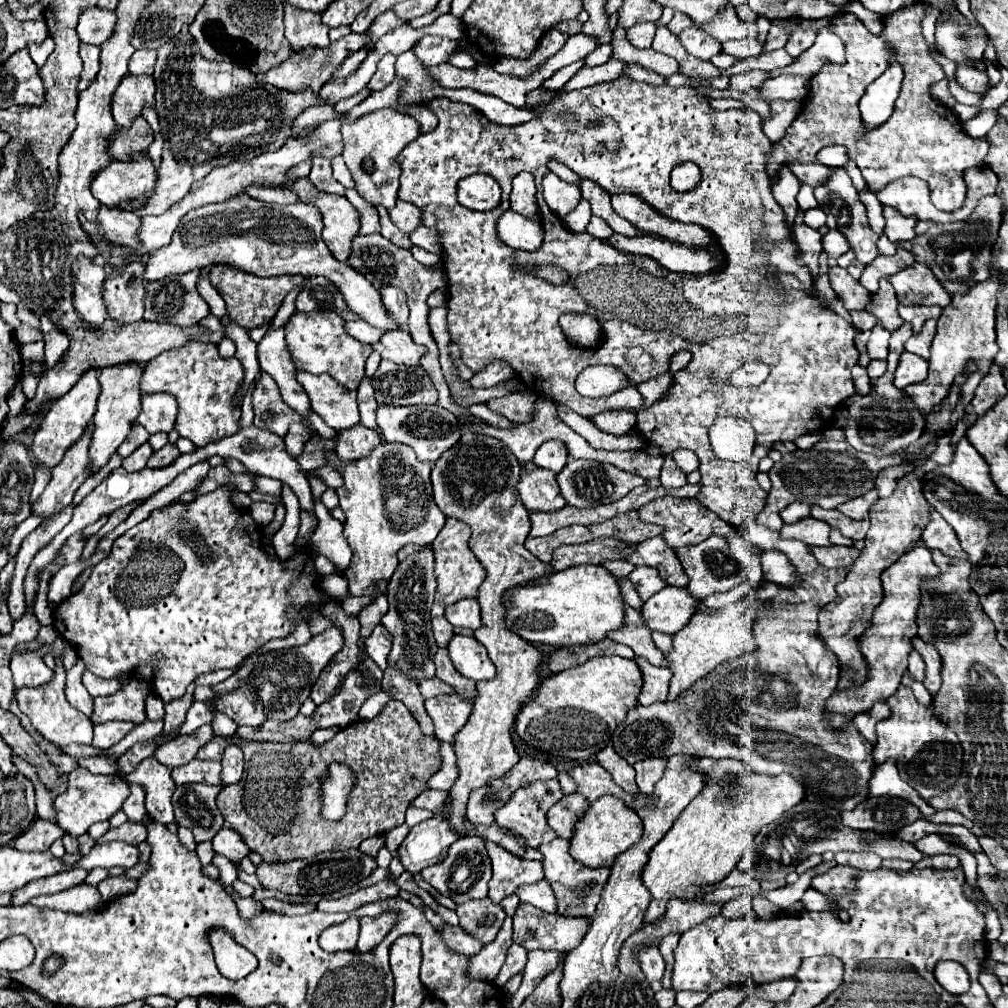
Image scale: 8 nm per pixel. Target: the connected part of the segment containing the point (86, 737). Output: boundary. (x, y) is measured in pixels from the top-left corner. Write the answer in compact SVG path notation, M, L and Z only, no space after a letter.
M56 661L56 669L54 669L54 679L50 681L50 685L42 685L38 689L18 689L16 691L16 699L18 699L18 707L24 715L30 717L34 729L38 729L48 741L66 747L70 743L78 743L78 745L90 745L92 743L92 725L90 719L82 713L78 713L76 709L72 709L64 697L64 683L66 683L66 671L62 667L62 661Z

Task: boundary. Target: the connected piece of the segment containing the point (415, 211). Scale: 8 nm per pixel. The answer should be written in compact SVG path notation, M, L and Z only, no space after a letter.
M397 199L396 205L389 210L389 215L392 223L404 233L412 233L422 223L422 211L416 205L401 199Z

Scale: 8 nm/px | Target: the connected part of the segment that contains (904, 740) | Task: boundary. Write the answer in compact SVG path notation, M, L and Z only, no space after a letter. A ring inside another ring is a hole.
M900 685L894 697L890 697L886 703L892 709L892 717L876 725L878 741L872 749L874 761L884 763L888 759L894 759L900 777L906 783L910 783L924 801L930 801L932 797L938 797L944 791L952 789L962 775L962 763L964 763L964 751L958 737L934 717L930 707L926 709L914 699L910 687ZM920 755L922 755L922 765L920 765Z

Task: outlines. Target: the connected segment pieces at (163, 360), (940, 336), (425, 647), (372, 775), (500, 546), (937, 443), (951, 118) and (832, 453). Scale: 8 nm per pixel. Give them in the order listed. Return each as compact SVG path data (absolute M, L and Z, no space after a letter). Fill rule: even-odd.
M192 341L190 345L182 345L182 349L170 349L150 359L144 365L140 389L142 393L174 395L180 407L176 431L180 433L180 437L186 437L194 445L204 447L238 431L240 411L232 407L230 399L240 383L242 383L242 365L238 363L236 357L222 359L218 355L216 345Z
M994 273L990 279L972 285L966 295L954 297L950 301L950 305L942 309L942 315L938 319L938 333L936 333L934 345L932 345L932 357L928 359L930 373L928 373L926 381L910 385L910 389L904 389L910 397L914 397L914 403L918 405L918 409L922 409L924 415L930 413L932 407L938 405L946 397L946 393L950 391L950 385L954 383L954 377L964 369L968 359L976 361L978 371L972 373L972 377L962 385L962 403L958 403L952 421L956 421L960 417L960 413L964 411L964 407L972 401L974 389L978 387L982 377L988 373L992 359L998 353L996 333L994 333L994 309L996 309L996 291L998 291L1000 283L1002 283L1000 275Z
M426 547L422 553L412 553L398 565L388 583L386 597L390 609L382 617L382 625L390 629L394 637L392 651L388 655L390 667L398 669L402 675L410 677L416 683L434 677L434 655L438 651L438 645L434 641L430 623L430 605L434 601L434 555L430 547Z
M388 701L386 707L380 711L380 715L376 715L374 719L368 719L368 721L358 721L358 723L350 723L348 727L340 729L334 739L330 739L326 745L322 747L314 747L310 741L302 741L302 743L246 743L246 741L234 741L232 737L228 737L230 743L236 743L238 747L242 747L244 751L244 775L242 779L236 783L236 785L226 785L222 787L222 791L218 793L216 797L216 805L226 821L226 825L230 829L234 829L236 833L242 835L244 843L250 847L250 851L256 851L262 855L264 861L294 861L294 859L306 859L306 857L314 857L318 853L324 853L324 851L346 851L346 849L356 849L364 839L368 837L374 837L374 835L382 835L398 825L404 823L404 813L410 805L410 801L414 797L418 797L418 793L422 793L426 789L426 779L438 769L440 765L440 753L438 753L438 739L436 737L426 737L422 735L422 731L418 729L418 723L410 717L410 711L400 703L400 701ZM330 761L338 761L338 763L344 763L344 765L350 765L354 771L356 771L356 787L354 787L354 793L350 793L350 803L346 807L346 817L342 817L342 821L322 821L322 817L318 817L318 787L316 787L316 781L318 777L322 777L322 773L326 773L326 765Z
M464 433L460 437L460 441L454 447L450 447L446 453L442 453L442 457L432 467L434 501L436 501L438 509L446 517L454 517L458 521L464 521L472 529L472 537L468 543L470 551L476 555L476 559L488 571L488 577L484 579L484 583L480 585L480 591L478 591L478 603L482 609L482 623L484 625L474 631L474 637L488 649L490 659L496 665L496 677L490 681L480 681L476 685L476 699L474 699L472 715L454 739L454 753L458 757L458 779L448 791L448 803L446 803L448 817L446 817L446 821L448 821L450 829L454 829L456 835L464 835L464 817L466 817L466 803L468 803L470 793L474 789L488 787L490 781L494 781L494 779L506 777L510 767L520 759L516 753L514 741L512 741L512 727L514 727L518 711L522 709L526 699L534 693L534 689L538 687L538 681L540 681L538 671L540 671L540 663L542 663L542 653L530 641L526 641L526 639L518 637L514 631L510 631L506 627L506 621L504 621L506 607L504 607L502 597L508 589L518 587L518 585L526 585L534 579L542 579L542 577L554 573L552 565L538 561L530 551L524 549L524 541L530 533L530 519L528 519L528 511L524 509L524 505L518 497L518 489L516 489L518 481L520 481L520 461L514 457L514 453L510 449L506 449L506 445L502 441L488 437L488 435L476 435L476 433Z
M924 431L918 441L914 441L906 449L904 463L912 467L910 473L900 477L896 481L896 491L874 503L874 509L870 509L870 529L866 535L866 547L862 549L862 555L852 565L848 577L844 583L836 585L838 597L826 605L826 609L818 615L818 637L820 641L838 657L840 665L840 679L838 679L838 691L844 691L852 685L862 685L866 681L868 665L864 655L860 653L858 639L866 629L870 629L874 609L882 603L884 591L882 591L882 573L894 565L908 547L918 541L924 533L924 527L930 523L930 511L932 505L924 497L924 475L934 471L940 463L948 463L954 457L956 443L950 439L950 433L938 433L938 431ZM926 447L936 447L934 451L926 451Z
M916 1L916 3L908 5L908 7L902 7L902 9L882 17L884 31L882 31L880 37L872 35L862 25L862 21L856 15L846 13L846 15L838 15L838 17L832 19L830 29L836 35L840 35L842 41L846 43L846 63L844 65L824 65L820 69L820 73L816 73L812 77L810 93L804 99L802 113L798 115L794 125L790 125L790 129L786 131L786 137L782 141L774 143L774 149L772 149L770 157L768 157L768 175L770 175L770 179L776 177L776 173L780 169L778 165L786 165L786 163L790 163L794 159L802 161L802 163L808 163L808 161L814 161L816 153L822 147L844 145L844 147L848 147L850 159L854 159L856 165L860 167L862 177L866 181L866 187L870 191L878 193L890 181L912 175L912 177L918 177L918 179L928 183L930 195L932 195L932 203L934 203L936 209L940 209L940 211L954 211L954 209L958 209L962 205L962 197L966 193L966 185L962 181L962 173L968 167L982 165L982 161L984 161L984 157L988 153L988 141L986 139L974 139L974 137L966 135L962 125L960 125L960 119L954 115L954 111L948 109L946 105L942 105L930 93L930 87L934 83L946 79L946 75L944 75L942 65L932 57L932 53L928 49L928 43L926 43L926 39L922 35L922 25L920 23L926 17L928 9L930 7L926 3ZM890 51L896 51L898 61L904 65L904 89L900 89L900 95L896 99L894 113L890 115L890 119L884 125L868 131L868 129L864 129L864 121L862 121L860 111L858 111L858 101L864 95L866 87L886 71Z
M822 439L812 449L808 451L796 449L794 453L788 453L778 463L774 463L774 467L768 473L772 479L772 489L768 493L766 511L778 513L780 509L784 509L788 503L794 501L822 505L822 509L836 509L838 505L870 491L874 487L876 475L884 467L892 467L900 463L902 457L898 453L888 457L878 457L870 453L860 453L854 447L850 447L846 441Z

